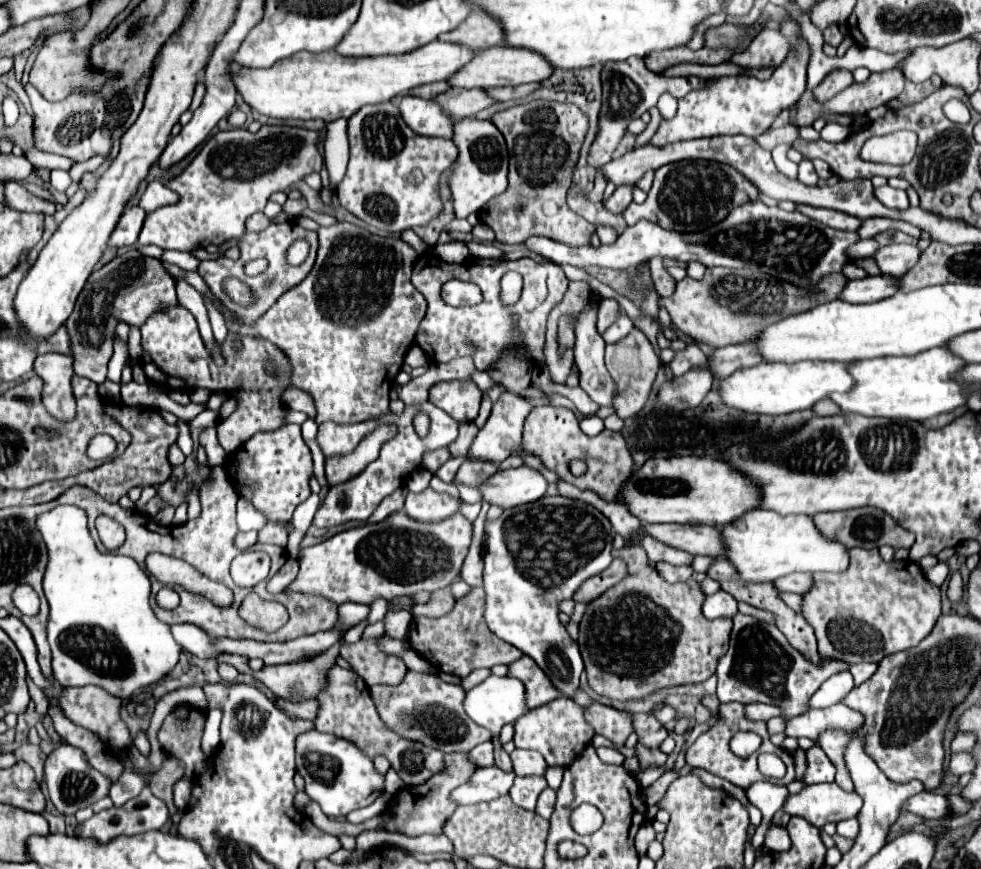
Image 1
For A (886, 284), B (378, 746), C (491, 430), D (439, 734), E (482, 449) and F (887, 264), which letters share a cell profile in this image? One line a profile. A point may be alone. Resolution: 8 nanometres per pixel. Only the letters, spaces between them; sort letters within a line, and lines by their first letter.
A
B
C E
D
F

